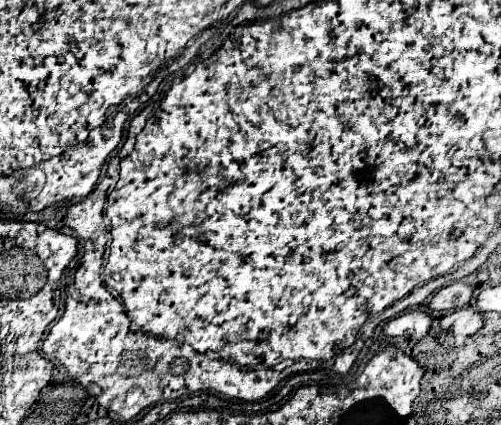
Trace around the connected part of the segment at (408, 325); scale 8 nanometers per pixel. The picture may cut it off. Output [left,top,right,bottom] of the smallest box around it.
[383,310,431,338]

